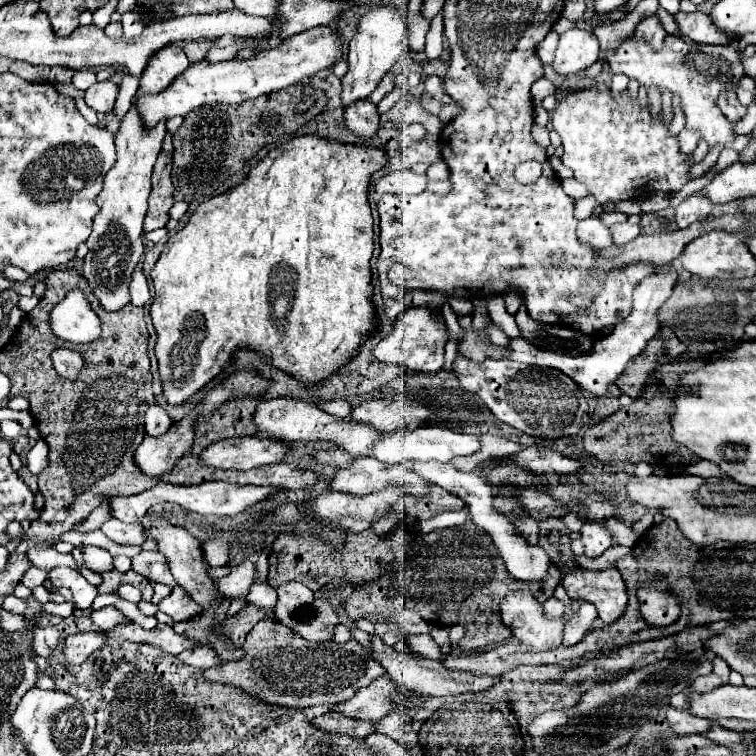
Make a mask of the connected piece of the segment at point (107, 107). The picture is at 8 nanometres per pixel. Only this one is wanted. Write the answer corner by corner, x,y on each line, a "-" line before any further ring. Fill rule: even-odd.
97,82
93,86
89,86
85,90
85,102
89,108
93,108
95,112
107,114
113,110
113,104
117,100
119,94
119,86
113,82

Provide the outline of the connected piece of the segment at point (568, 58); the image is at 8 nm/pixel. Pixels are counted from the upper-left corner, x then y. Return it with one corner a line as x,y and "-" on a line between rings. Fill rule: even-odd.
571,28
561,34
553,68
561,76
589,68
599,58
599,40
589,30

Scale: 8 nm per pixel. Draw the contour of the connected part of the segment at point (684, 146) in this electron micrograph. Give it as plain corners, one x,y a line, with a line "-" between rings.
683,130
683,132
679,134
681,150
683,150
683,152
687,152
687,154
695,150
697,142
699,142
699,132
695,132
695,130

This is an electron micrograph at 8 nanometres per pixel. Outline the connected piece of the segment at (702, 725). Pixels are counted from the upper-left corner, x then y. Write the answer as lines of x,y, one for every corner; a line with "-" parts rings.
669,707
666,718
673,731
681,736
705,734
711,728
710,720
691,715
686,710

